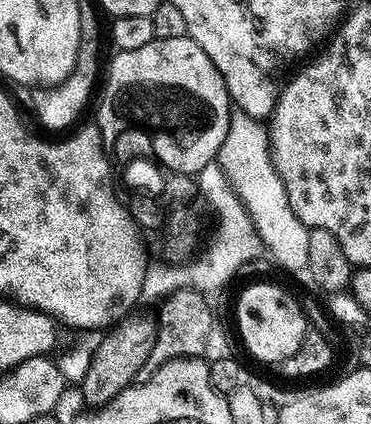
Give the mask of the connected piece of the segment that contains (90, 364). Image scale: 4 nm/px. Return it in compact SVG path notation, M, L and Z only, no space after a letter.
M143 313L137 314L136 317L126 317L112 324L102 334L104 337L96 343L95 350L92 353L90 350L81 382L83 400L88 406L98 407L116 397L122 389L127 388L140 376L139 368L148 364L151 348L155 342L156 318L146 317Z

